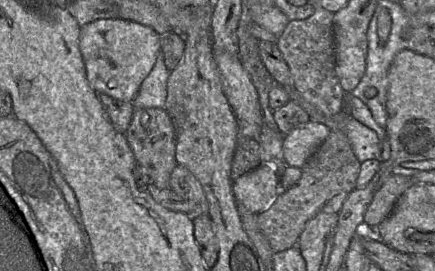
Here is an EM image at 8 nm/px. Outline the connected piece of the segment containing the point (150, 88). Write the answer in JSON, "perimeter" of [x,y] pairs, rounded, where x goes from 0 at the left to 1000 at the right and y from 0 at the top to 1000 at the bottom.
{"perimeter":[[[368,177],[349,258],[326,303],[303,376],[308,402],[379,399],[384,299],[393,266],[379,240],[377,199]]]}

